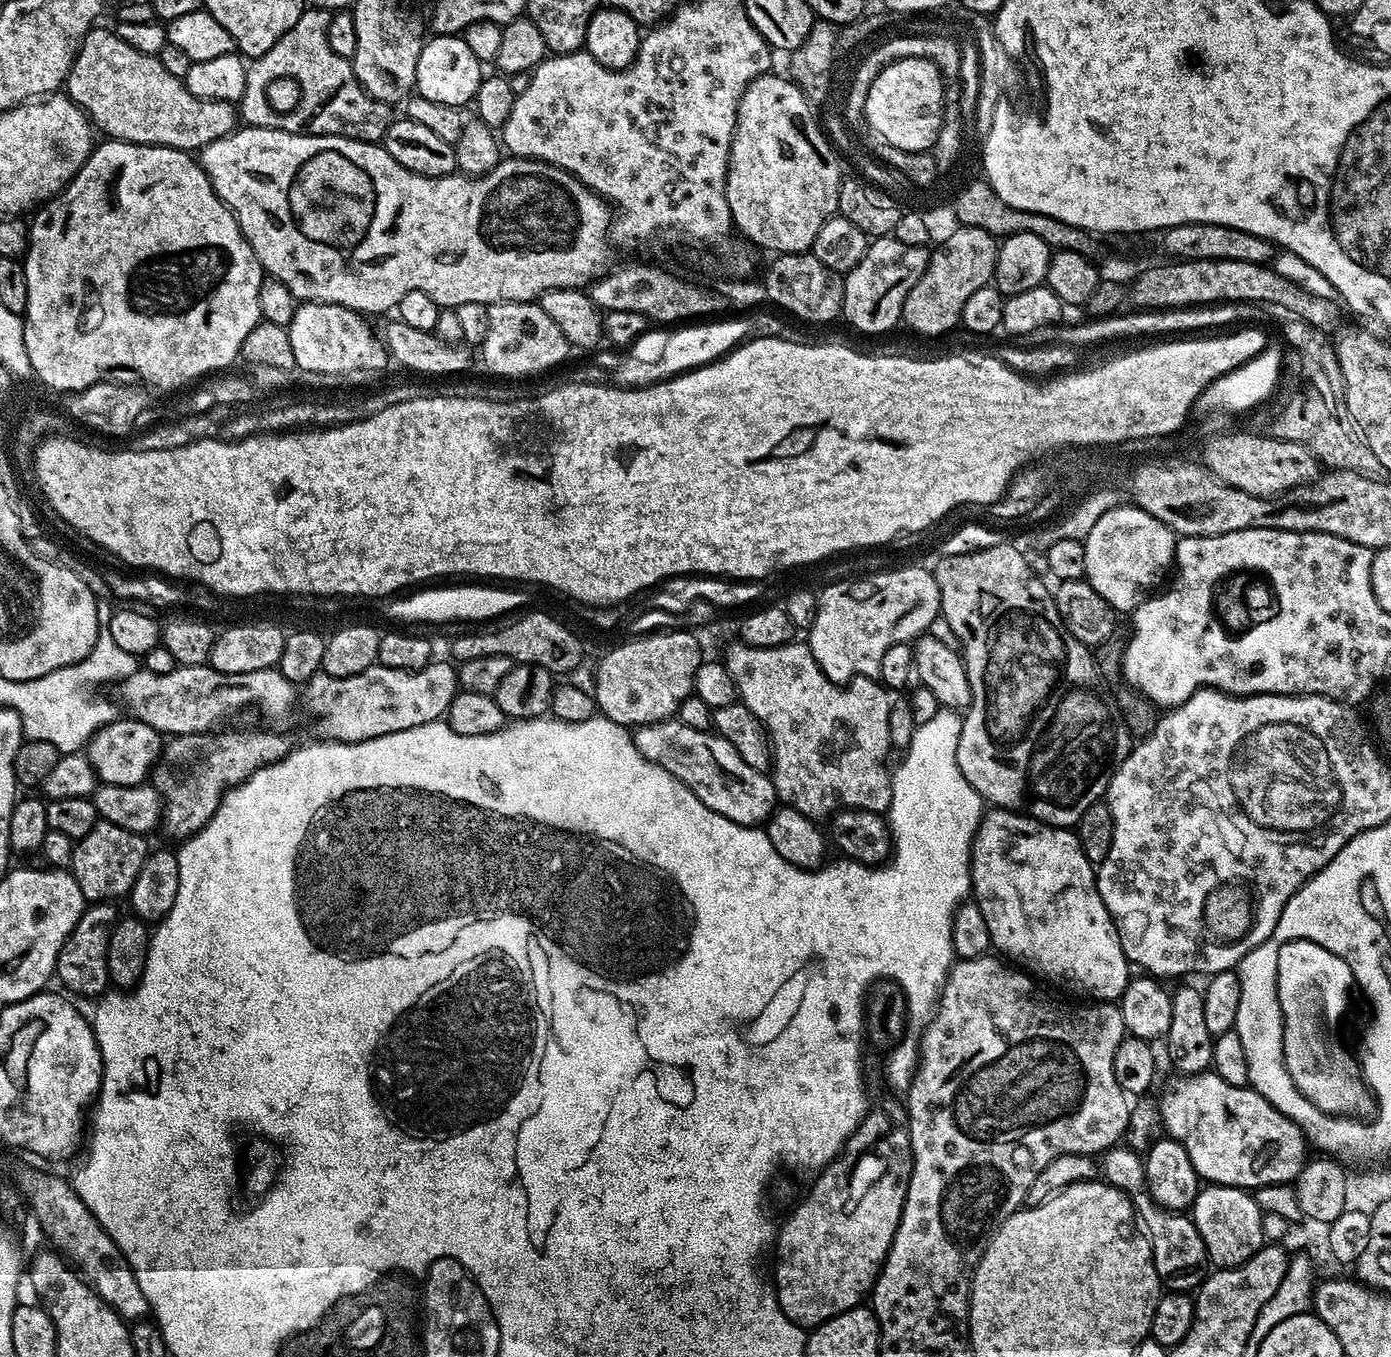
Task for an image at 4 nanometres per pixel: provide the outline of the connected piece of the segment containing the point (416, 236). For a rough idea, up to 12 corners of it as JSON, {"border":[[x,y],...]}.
{"border":[[379,143],[200,149],[267,275],[388,312],[603,276],[557,164],[423,176]]}

